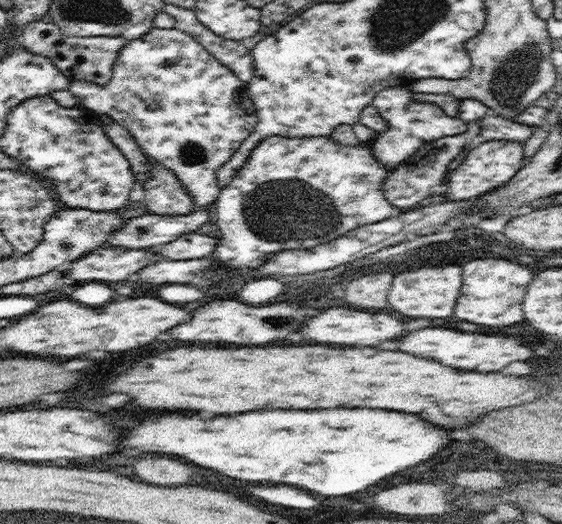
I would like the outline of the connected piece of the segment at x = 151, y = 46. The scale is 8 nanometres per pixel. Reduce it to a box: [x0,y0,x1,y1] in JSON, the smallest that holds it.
[68,26,257,209]

